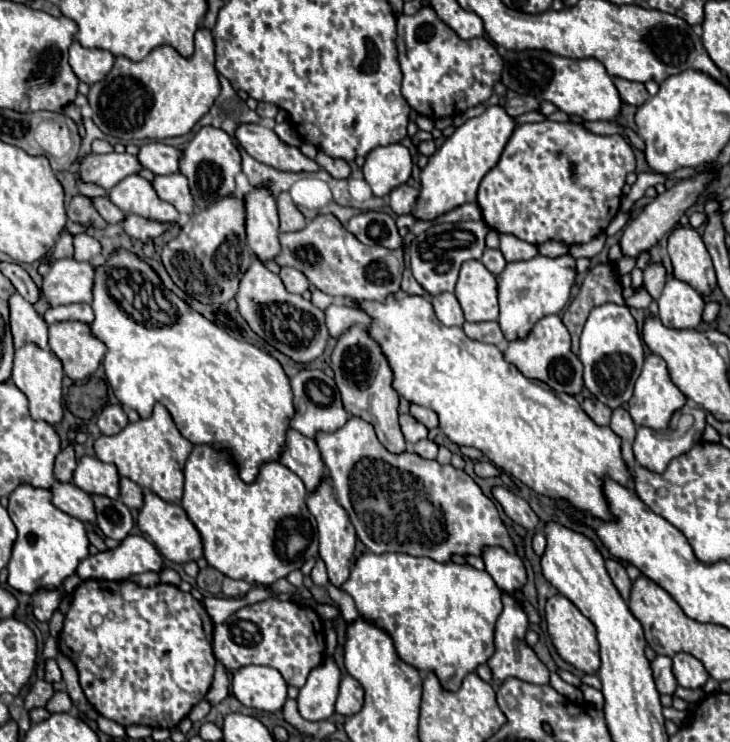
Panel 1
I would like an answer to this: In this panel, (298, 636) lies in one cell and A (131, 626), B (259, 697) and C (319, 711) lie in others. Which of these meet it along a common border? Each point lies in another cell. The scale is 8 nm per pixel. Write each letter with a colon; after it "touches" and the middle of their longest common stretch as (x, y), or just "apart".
A: touches (211, 643)
B: touches (263, 665)
C: touches (311, 670)

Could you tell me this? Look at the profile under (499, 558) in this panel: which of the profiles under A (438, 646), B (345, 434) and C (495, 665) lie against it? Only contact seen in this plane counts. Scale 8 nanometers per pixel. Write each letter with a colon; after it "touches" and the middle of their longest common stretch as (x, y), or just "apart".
A: touches (493, 579)
B: touches (497, 545)
C: touches (509, 591)

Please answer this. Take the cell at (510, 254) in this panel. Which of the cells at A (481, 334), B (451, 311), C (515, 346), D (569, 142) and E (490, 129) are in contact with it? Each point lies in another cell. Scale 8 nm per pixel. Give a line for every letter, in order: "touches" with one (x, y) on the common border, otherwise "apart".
A: apart
B: apart
C: apart
D: touches (519, 238)
E: apart

